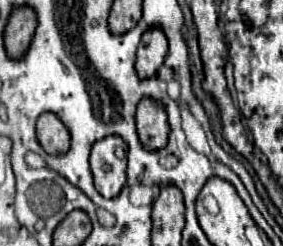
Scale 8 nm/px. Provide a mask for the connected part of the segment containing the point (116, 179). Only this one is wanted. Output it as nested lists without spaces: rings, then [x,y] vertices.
[[[106,136],[94,142],[90,152],[94,186],[104,198],[114,198],[126,184],[126,142],[120,136]]]

